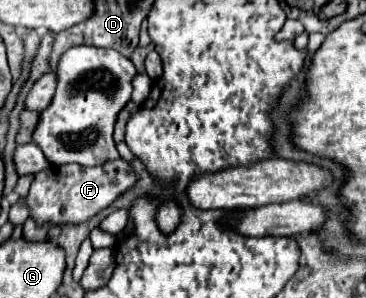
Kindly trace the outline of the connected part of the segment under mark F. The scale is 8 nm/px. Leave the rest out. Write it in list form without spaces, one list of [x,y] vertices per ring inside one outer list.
[[[124,158],[118,160],[110,160],[104,162],[100,166],[92,166],[92,168],[84,168],[84,166],[76,166],[76,164],[68,164],[68,166],[50,166],[48,170],[42,170],[40,174],[34,174],[34,180],[30,184],[28,194],[24,196],[24,204],[30,210],[30,218],[42,226],[42,224],[52,224],[52,226],[64,226],[64,224],[82,224],[92,220],[98,212],[102,212],[104,208],[108,208],[116,198],[120,198],[124,192],[128,192],[138,180],[138,174],[134,172],[132,164],[126,162]]]

